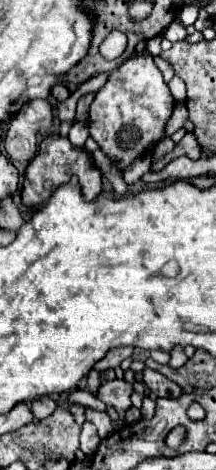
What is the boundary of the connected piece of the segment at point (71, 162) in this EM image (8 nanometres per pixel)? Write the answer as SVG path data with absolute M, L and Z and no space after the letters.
M52 135L46 137L40 143L40 149L36 153L36 157L32 159L32 163L26 169L26 177L24 177L24 187L22 187L22 203L34 207L36 203L44 203L50 199L50 195L54 193L54 189L58 189L60 185L66 185L72 177L78 179L82 195L86 201L92 201L100 189L102 189L102 175L100 171L94 167L90 155L84 149L74 147L68 139Z

